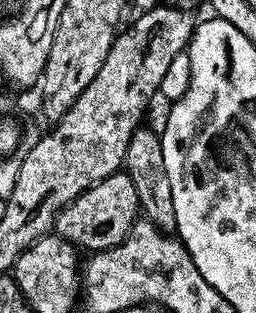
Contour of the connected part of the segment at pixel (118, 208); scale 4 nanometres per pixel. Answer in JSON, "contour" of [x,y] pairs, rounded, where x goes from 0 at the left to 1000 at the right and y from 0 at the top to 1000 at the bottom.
{"contour":[[[480,546],[430,556],[422,569],[395,581],[367,585],[344,607],[320,610],[301,633],[289,633],[266,655],[246,658],[219,693],[211,722],[215,754],[258,764],[301,799],[387,802],[426,796],[449,783],[473,783],[500,757],[500,741],[516,732],[516,716],[551,690],[547,652],[539,649],[539,610],[523,610],[523,585],[508,559]]]}

